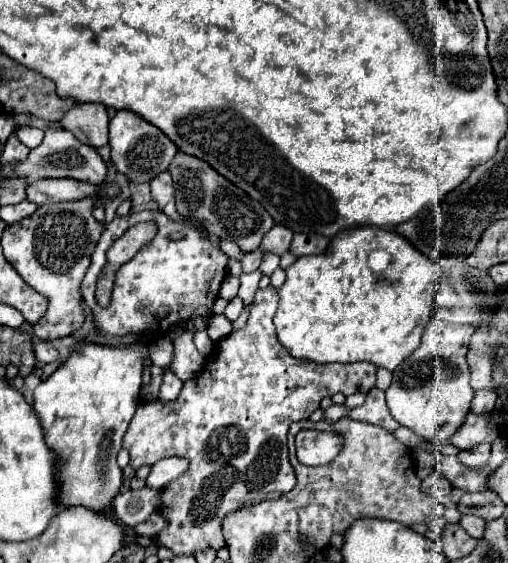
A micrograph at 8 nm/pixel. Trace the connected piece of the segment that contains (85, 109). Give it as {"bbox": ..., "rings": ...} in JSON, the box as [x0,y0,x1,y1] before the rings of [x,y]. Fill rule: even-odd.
{"bbox":[60,104,108,148],"rings":[[[78,104],[64,114],[60,126],[72,132],[82,144],[100,148],[108,144],[108,112],[102,104]]]}

